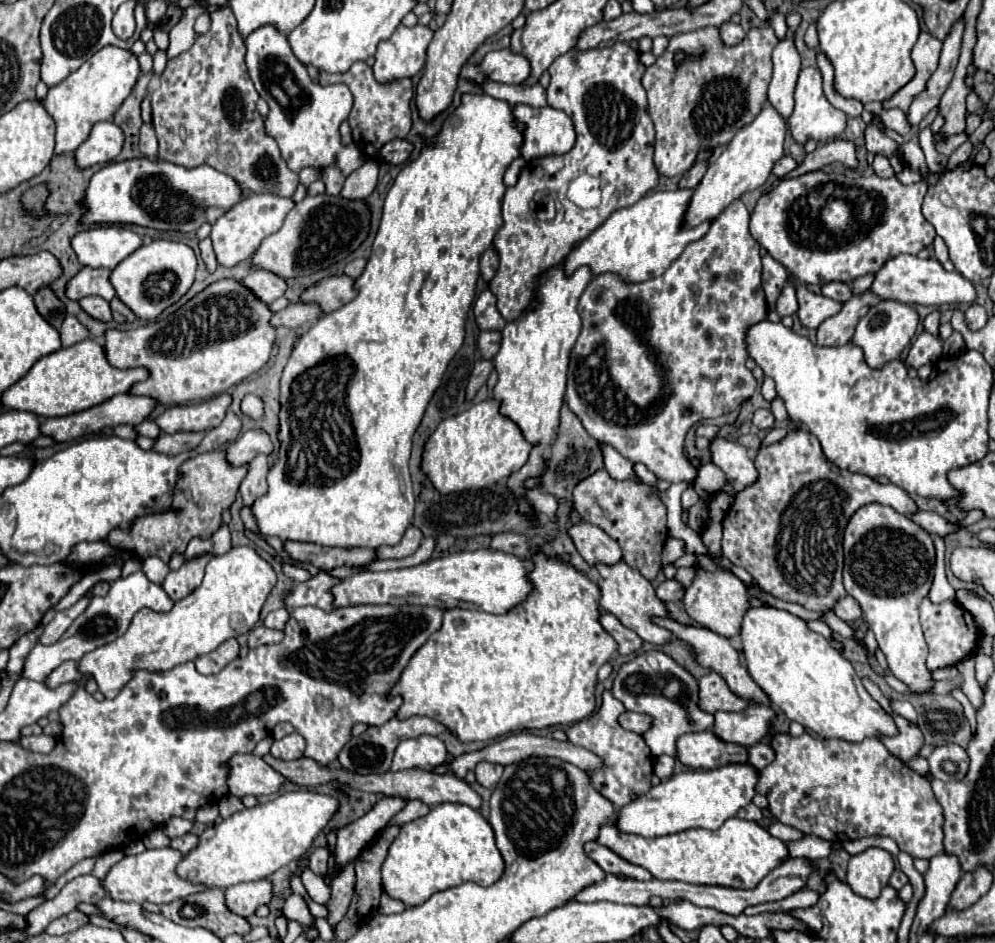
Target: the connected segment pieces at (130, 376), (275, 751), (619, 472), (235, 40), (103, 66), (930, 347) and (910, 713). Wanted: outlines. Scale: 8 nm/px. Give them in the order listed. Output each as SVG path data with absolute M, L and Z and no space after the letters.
M83 339L77 345L41 357L23 379L19 379L11 389L5 391L3 407L17 411L31 411L39 417L63 417L91 409L111 399L113 395L125 393L135 383L145 381L147 377L149 371L143 367L133 367L133 369L111 367L105 355L105 347L93 339Z
M291 733L283 739L277 739L271 745L271 755L277 759L283 759L283 761L299 759L299 757L303 757L303 751L305 751L305 739L299 733Z
M603 445L603 457L605 457L605 469L613 479L635 479L633 463L619 455L611 445Z
M229 3L219 5L217 11L209 13L211 29L205 35L199 35L193 47L181 53L175 59L169 59L167 69L163 71L159 89L153 91L151 109L153 109L153 127L159 141L159 159L169 161L187 169L199 165L211 165L213 169L233 177L241 191L245 193L271 193L279 197L291 197L299 185L295 171L287 169L279 155L277 143L265 133L263 117L257 113L255 103L259 93L255 91L247 67L245 67L245 43L237 33L237 21Z
M109 45L97 51L65 81L51 87L43 101L43 107L57 123L55 153L57 155L73 153L89 137L89 131L97 121L111 119L115 111L121 107L121 103L127 99L127 95L131 93L139 73L141 69L139 69L137 57L131 51Z
M923 331L923 333L913 341L905 363L907 363L909 367L915 367L915 369L919 369L921 365L933 365L933 363L939 359L941 351L943 351L943 341L941 341L939 337L935 337L935 335L931 335L931 333Z
M891 699L889 705L891 705L891 711L895 715L903 717L909 725L917 725L917 711L915 711L915 707L909 701L905 701L905 699Z

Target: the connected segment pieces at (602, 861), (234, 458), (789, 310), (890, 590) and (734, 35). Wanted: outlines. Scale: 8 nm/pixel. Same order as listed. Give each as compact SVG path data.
M591 841L585 845L585 853L605 871L605 873L611 873L611 875L625 875L625 877L631 877L631 879L637 879L637 881L649 881L653 875L639 867L639 865L633 865L625 859L621 859L617 853L613 853L611 849L599 845L597 841Z
M251 429L227 447L227 461L237 467L249 463L257 455L271 455L271 453L273 453L273 443L269 435L261 429Z
M789 283L789 285L783 287L783 291L781 291L779 299L777 299L777 313L781 317L785 317L785 315L793 315L797 309L799 309L799 305L797 305L797 289L795 289L795 285Z
M871 503L851 517L845 529L843 549L843 585L859 603L863 619L875 633L891 673L913 691L929 689L933 679L931 671L925 667L927 643L919 623L919 605L931 589L935 571L935 547L931 535L923 527L917 527L911 517L901 515L891 507Z
M731 21L723 23L719 27L719 33L721 33L721 41L725 47L733 47L733 45L739 45L743 39L745 39L745 31L741 25L735 25Z

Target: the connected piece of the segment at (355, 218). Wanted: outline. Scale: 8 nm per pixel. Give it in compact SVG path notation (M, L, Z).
M327 193L313 197L307 195L289 211L283 227L261 243L253 255L253 263L255 267L267 269L285 279L311 275L339 263L349 253L359 249L369 235L369 225L371 211L365 201L349 201L343 197L331 197Z

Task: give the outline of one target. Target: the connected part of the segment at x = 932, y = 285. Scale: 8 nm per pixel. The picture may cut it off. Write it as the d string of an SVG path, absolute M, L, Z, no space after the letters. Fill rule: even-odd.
M899 255L889 259L875 275L871 291L881 299L895 299L907 305L953 305L953 303L973 303L977 299L975 285L965 279L959 271L945 271L937 259L919 259L915 255Z

